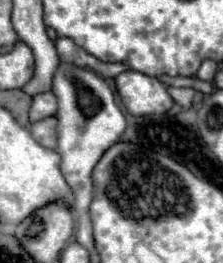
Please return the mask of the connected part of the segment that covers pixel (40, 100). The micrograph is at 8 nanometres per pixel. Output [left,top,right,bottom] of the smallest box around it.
[29,92,57,124]

